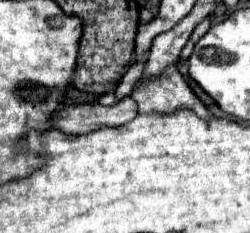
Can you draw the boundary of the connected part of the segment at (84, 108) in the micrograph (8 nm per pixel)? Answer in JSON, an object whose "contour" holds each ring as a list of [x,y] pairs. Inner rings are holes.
{"contour":[[[131,96],[123,98],[121,102],[113,106],[101,106],[101,104],[77,104],[61,110],[53,124],[65,134],[87,134],[105,126],[123,126],[137,116],[137,104]]]}

